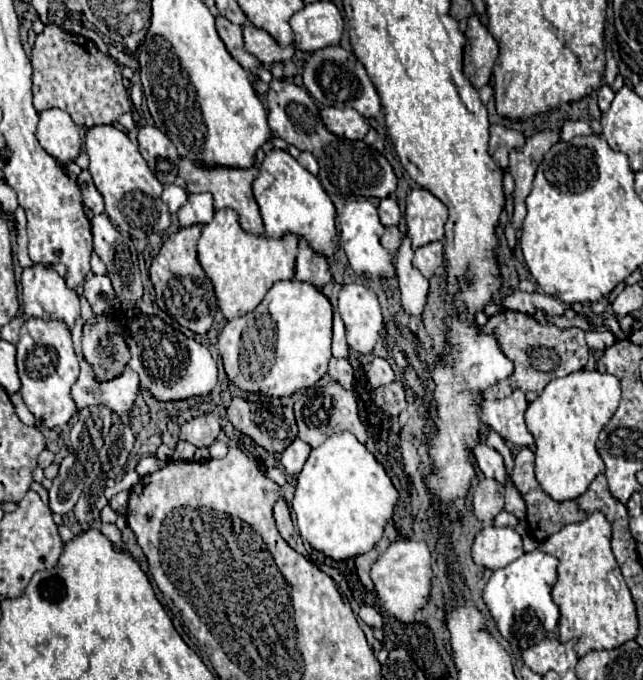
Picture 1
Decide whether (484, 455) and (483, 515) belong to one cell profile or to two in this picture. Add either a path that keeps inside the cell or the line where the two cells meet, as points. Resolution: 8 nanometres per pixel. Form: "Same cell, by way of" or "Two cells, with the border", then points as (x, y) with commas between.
Two cells, with the border (483, 476), (498, 480), (501, 484), (507, 486)

